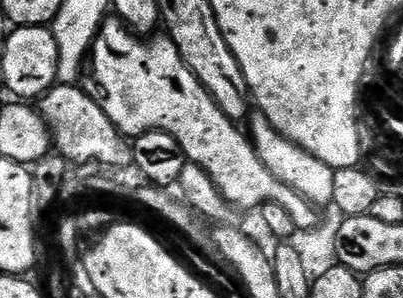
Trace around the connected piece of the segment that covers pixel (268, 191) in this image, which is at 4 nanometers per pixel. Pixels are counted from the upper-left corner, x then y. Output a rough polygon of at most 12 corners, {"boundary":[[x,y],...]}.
{"boundary":[[103,20],[90,93],[125,136],[164,131],[236,208],[321,211],[274,179],[166,34]]}

